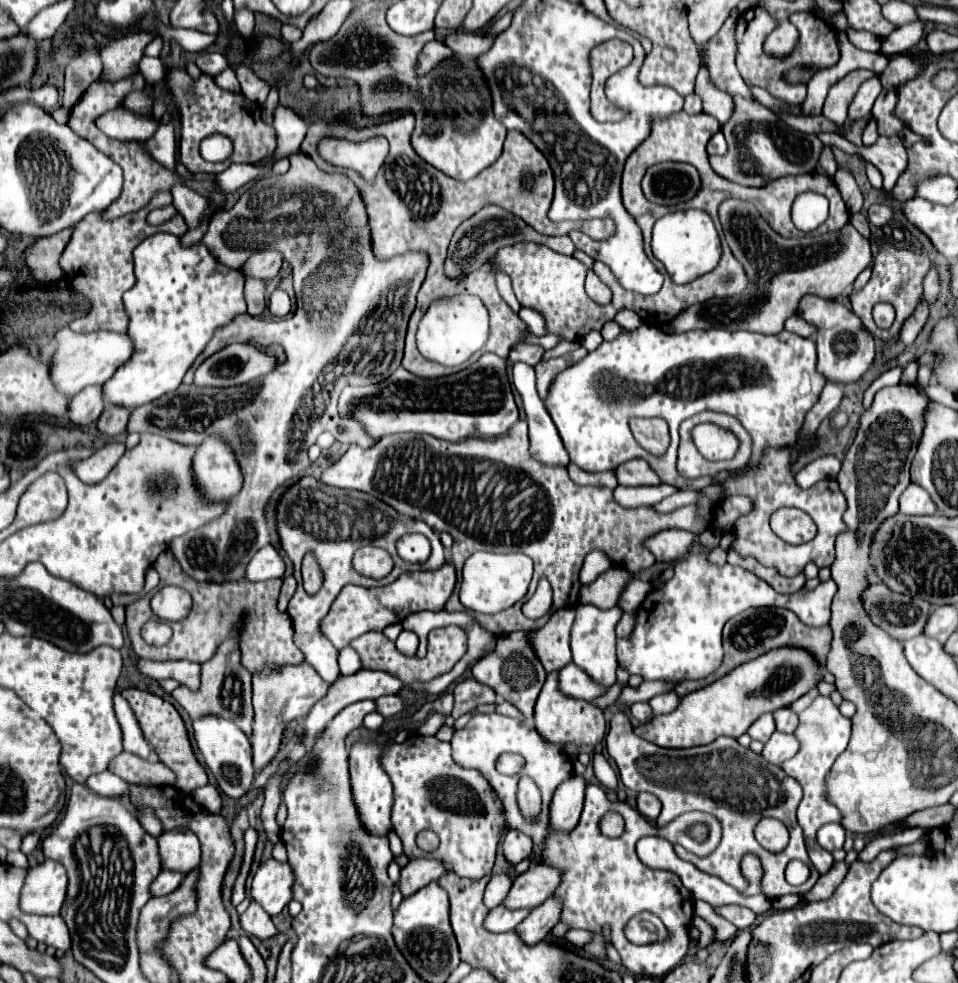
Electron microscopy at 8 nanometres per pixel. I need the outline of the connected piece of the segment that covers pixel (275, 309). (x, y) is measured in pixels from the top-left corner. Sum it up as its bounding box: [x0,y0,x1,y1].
[268,290,290,316]

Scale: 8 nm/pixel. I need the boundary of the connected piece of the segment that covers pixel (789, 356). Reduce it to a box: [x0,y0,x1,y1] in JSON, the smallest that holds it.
[546,324,826,490]

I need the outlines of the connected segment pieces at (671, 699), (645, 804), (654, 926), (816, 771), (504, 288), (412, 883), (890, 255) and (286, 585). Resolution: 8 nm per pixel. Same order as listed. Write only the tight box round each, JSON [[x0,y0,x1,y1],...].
[[650,692,680,716],[638,794,660,822],[626,912,668,944],[782,696,850,874],[498,272,522,312],[400,858,446,896],[850,238,930,340],[277,575,297,612]]

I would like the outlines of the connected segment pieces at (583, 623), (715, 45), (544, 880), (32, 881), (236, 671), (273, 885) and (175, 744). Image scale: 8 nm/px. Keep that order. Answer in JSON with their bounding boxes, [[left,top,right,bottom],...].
[[570,604,622,688],[706,18,752,98],[504,862,564,908],[20,860,68,916],[172,638,252,736],[250,858,294,916],[122,692,208,794]]

